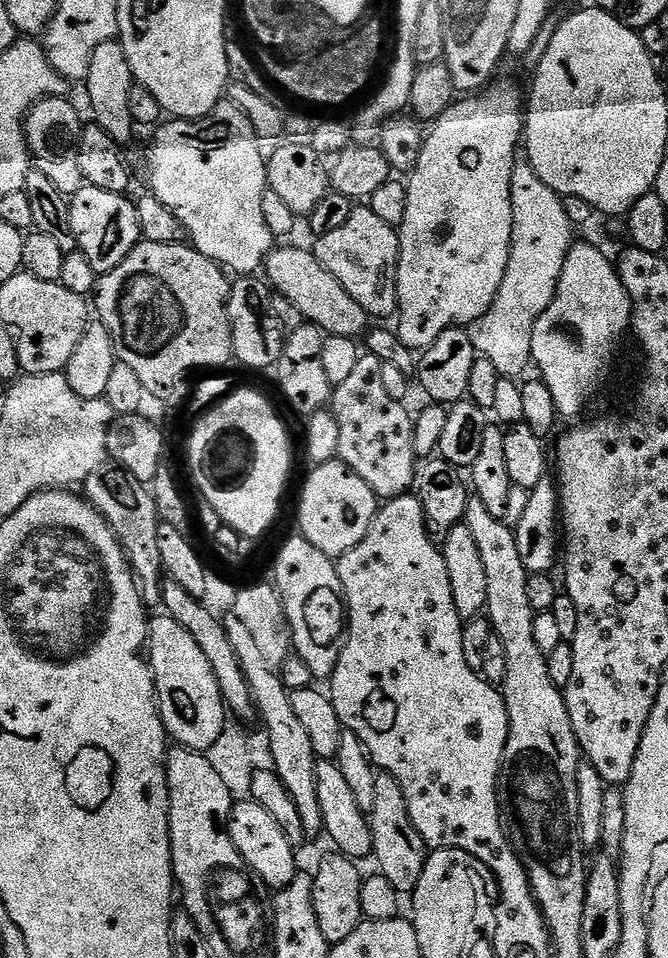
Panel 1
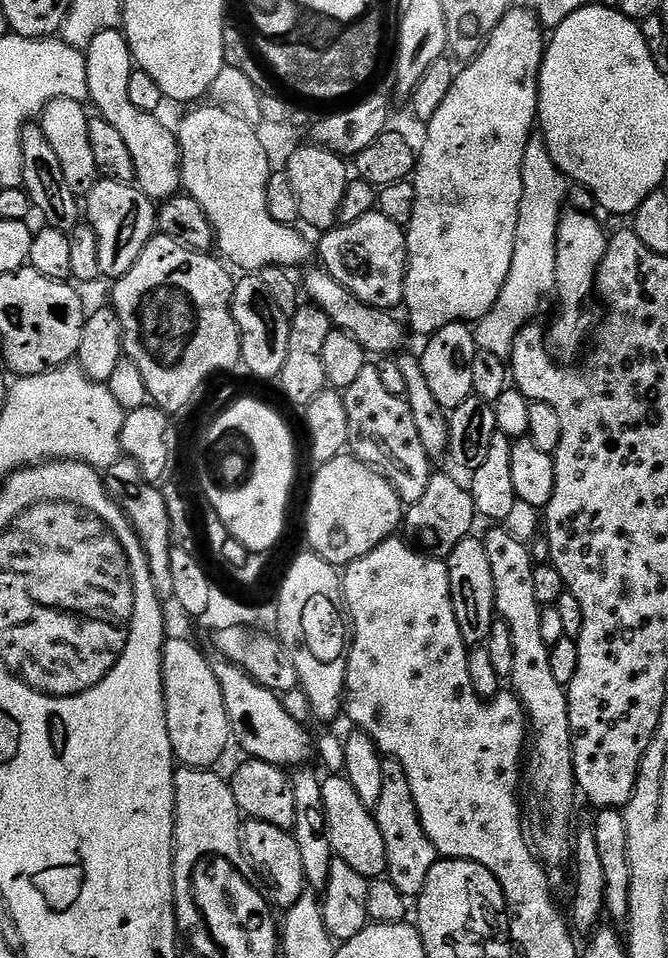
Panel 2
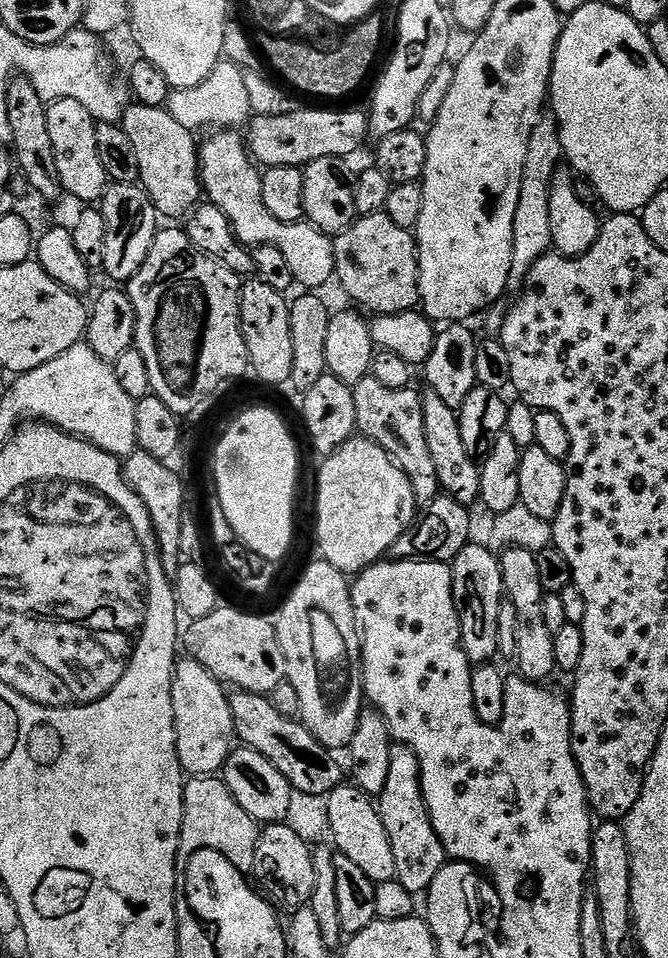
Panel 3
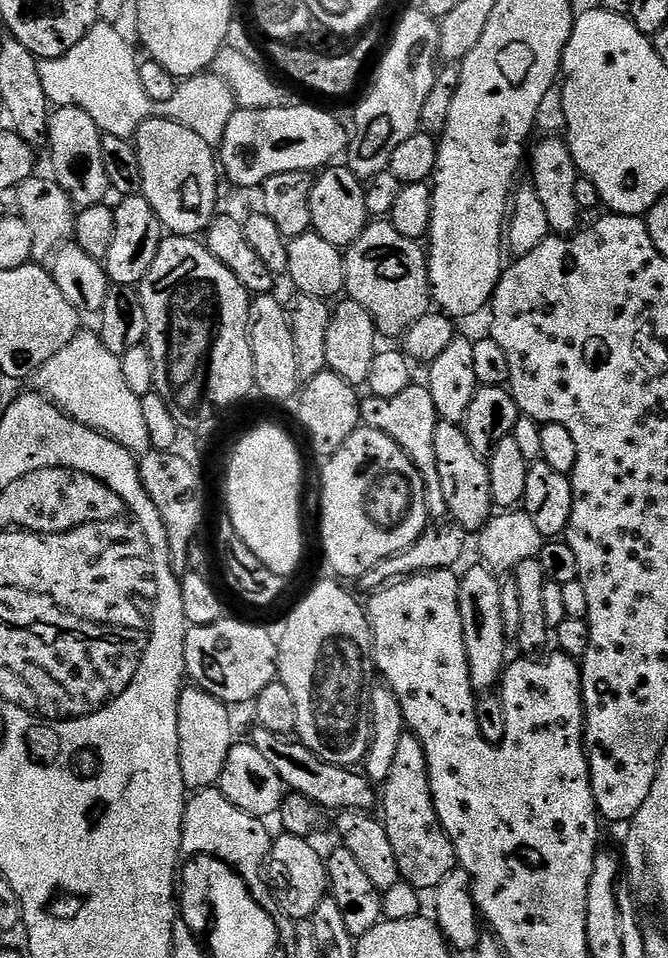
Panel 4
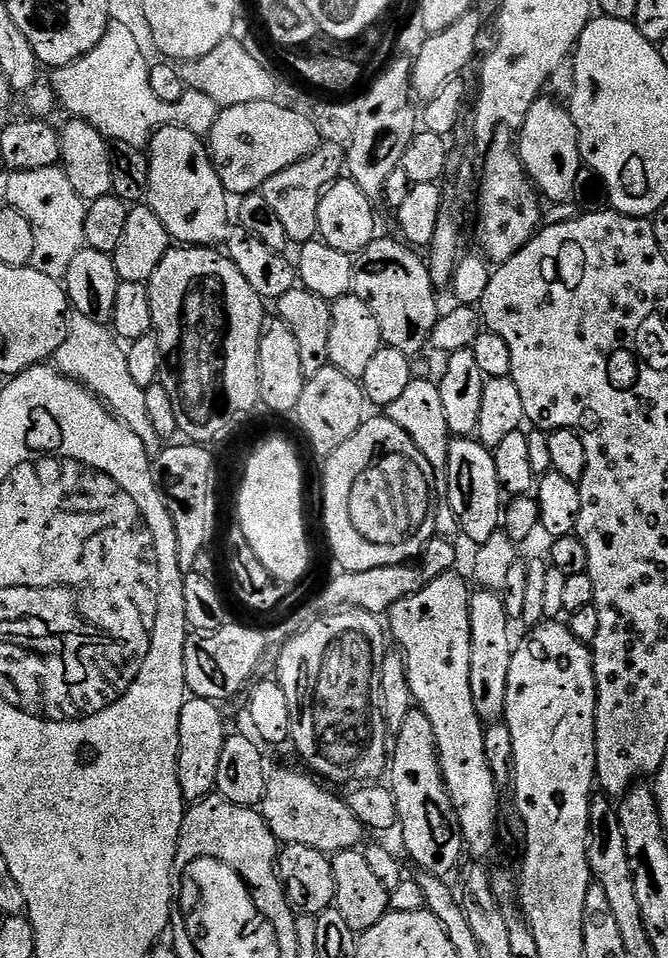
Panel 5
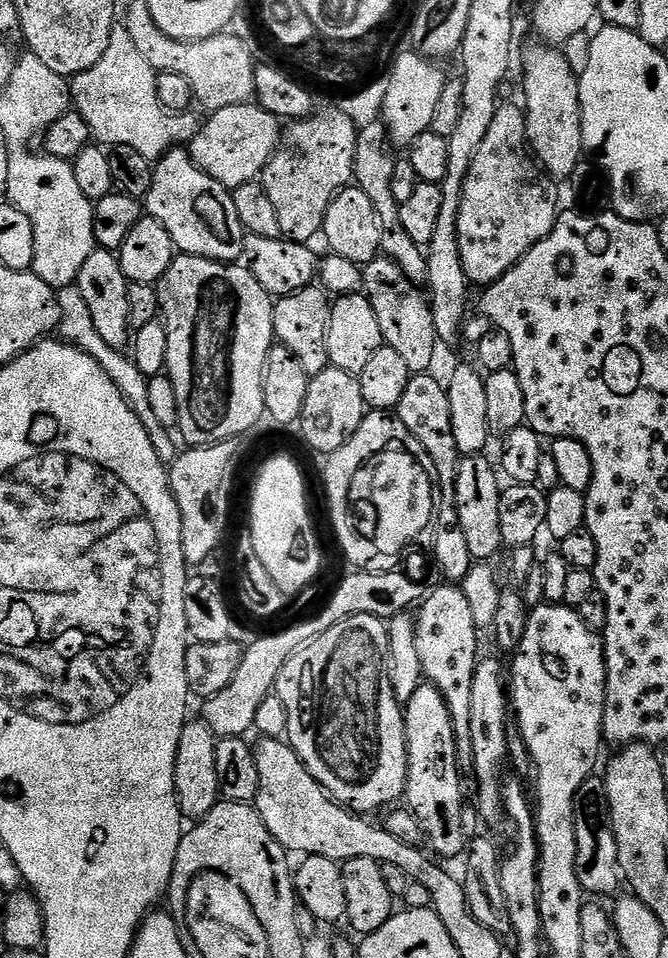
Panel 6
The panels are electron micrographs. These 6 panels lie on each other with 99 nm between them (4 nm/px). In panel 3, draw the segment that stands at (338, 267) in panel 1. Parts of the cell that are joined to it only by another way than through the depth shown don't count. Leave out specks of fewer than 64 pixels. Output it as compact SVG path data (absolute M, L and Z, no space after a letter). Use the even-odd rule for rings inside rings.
M384 211L373 216L361 216L351 228L340 233L334 240L336 249L335 279L340 280L344 292L361 309L369 308L376 316L393 316L399 312L410 312L417 307L420 298L420 267L416 257L416 237L402 226L394 226Z

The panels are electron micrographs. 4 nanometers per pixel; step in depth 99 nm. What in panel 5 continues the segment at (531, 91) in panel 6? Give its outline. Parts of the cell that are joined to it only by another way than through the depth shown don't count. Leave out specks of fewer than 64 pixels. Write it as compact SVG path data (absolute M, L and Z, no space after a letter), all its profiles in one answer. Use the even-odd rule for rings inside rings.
M541 95L540 99L534 102L534 106L530 106L530 114L518 130L520 161L524 163L528 177L532 179L536 191L545 201L553 200L556 204L562 203L563 200L571 201L574 182L578 178L578 170L582 167L580 139L574 126L574 118L571 111L559 103L563 104L551 95Z

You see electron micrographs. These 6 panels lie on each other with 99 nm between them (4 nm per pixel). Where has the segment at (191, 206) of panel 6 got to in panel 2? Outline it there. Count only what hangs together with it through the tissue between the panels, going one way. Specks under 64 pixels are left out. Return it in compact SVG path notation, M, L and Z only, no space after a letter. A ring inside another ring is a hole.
M120 28L102 30L102 34L98 34L88 44L86 82L91 107L100 111L97 112L99 119L110 122L110 126L122 134L122 142L126 142L126 150L130 150L130 158L133 159L135 183L140 191L153 202L171 200L182 188L178 136L173 129L171 132L166 125L159 124L153 113L134 110L134 105L130 103L130 93L126 91L130 87L133 70L132 51Z

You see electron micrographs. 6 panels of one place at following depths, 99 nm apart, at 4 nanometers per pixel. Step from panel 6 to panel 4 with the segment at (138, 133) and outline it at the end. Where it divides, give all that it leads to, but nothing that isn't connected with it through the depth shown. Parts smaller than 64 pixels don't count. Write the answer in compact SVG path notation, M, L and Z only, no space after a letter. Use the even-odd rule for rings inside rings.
M97 22L86 38L82 38L78 46L66 50L66 54L53 60L40 60L42 90L46 90L49 105L86 110L103 135L123 140L132 140L138 126L142 126L142 122L150 119L155 112L157 116L164 116L194 130L194 134L198 134L198 138L203 138L207 144L219 146L226 134L226 125L238 107L224 79L208 70L199 76L181 79L174 98L154 108L150 94L146 94L146 89L142 87L142 78L138 78L140 64L132 54L134 48L122 40L115 23Z

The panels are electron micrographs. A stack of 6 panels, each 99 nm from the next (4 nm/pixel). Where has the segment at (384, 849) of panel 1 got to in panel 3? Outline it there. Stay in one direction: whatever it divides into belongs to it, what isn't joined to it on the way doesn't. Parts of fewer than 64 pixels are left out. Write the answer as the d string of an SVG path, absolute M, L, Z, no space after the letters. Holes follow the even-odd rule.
M393 747L390 775L378 798L378 807L382 826L386 826L386 834L390 838L390 850L394 850L395 879L414 894L427 893L430 882L434 882L434 874L444 868L446 853L424 801L424 791L420 785L420 760L412 753L412 749Z

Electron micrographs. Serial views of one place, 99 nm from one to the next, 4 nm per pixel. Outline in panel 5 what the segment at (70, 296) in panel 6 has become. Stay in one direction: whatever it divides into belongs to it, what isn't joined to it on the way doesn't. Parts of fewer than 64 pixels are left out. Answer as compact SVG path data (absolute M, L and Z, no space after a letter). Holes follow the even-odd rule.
M75 311L69 315L66 338L62 346L58 346L54 364L64 375L79 381L99 396L112 414L141 438L150 458L155 458L161 452L164 441L151 424L150 414L147 413L145 388L138 386L132 377L127 351L107 325L94 322L81 312Z

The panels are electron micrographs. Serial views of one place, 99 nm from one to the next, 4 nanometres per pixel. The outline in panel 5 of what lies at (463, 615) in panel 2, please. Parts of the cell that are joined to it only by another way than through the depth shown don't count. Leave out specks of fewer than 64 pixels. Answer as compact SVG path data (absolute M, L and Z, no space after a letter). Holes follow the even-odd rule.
M476 590L468 601L470 606L470 698L474 698L474 710L482 722L496 722L503 717L506 694L510 682L510 662L514 651L514 639L508 633L510 621L506 614L503 595L499 592Z

